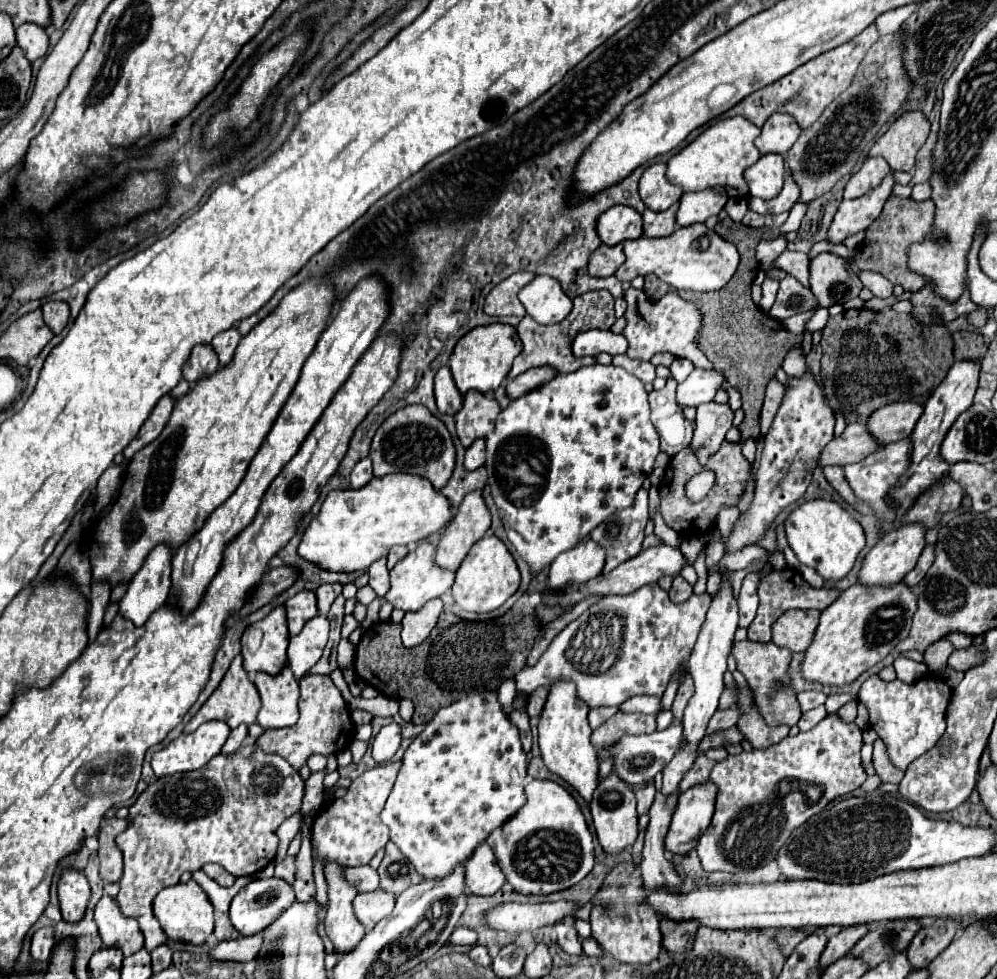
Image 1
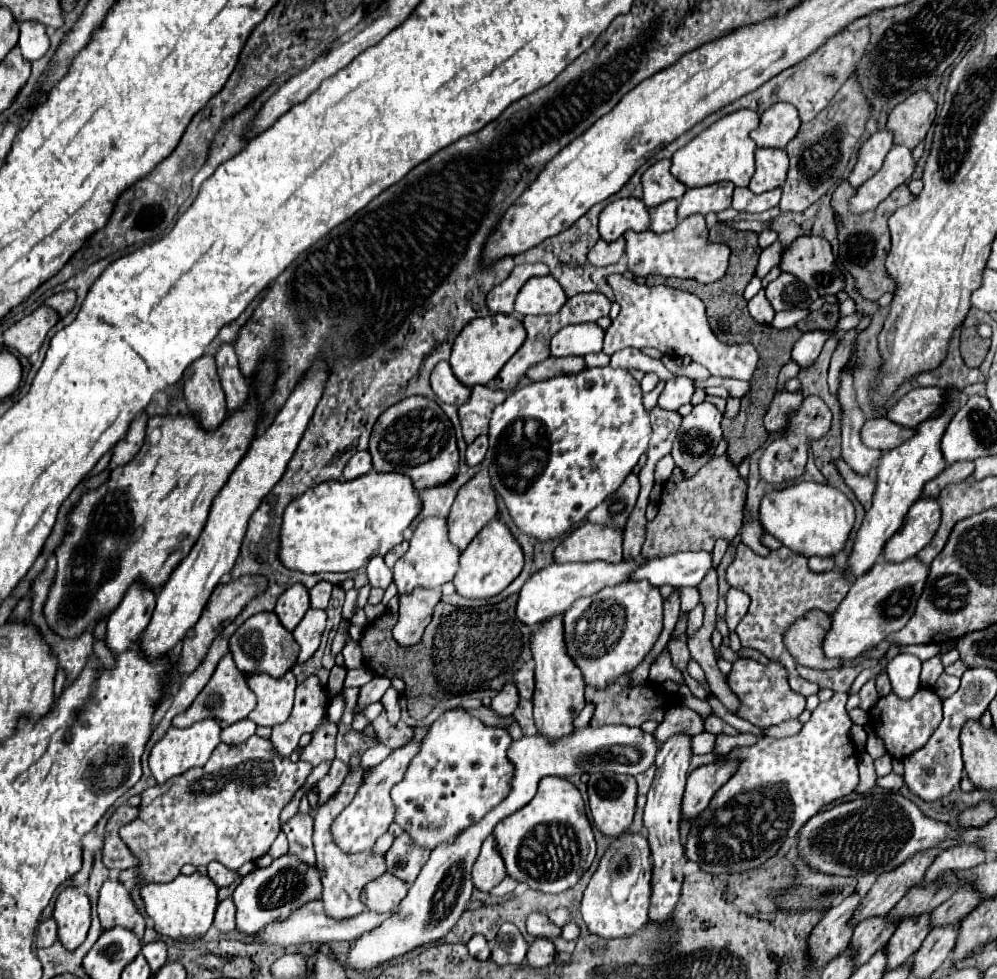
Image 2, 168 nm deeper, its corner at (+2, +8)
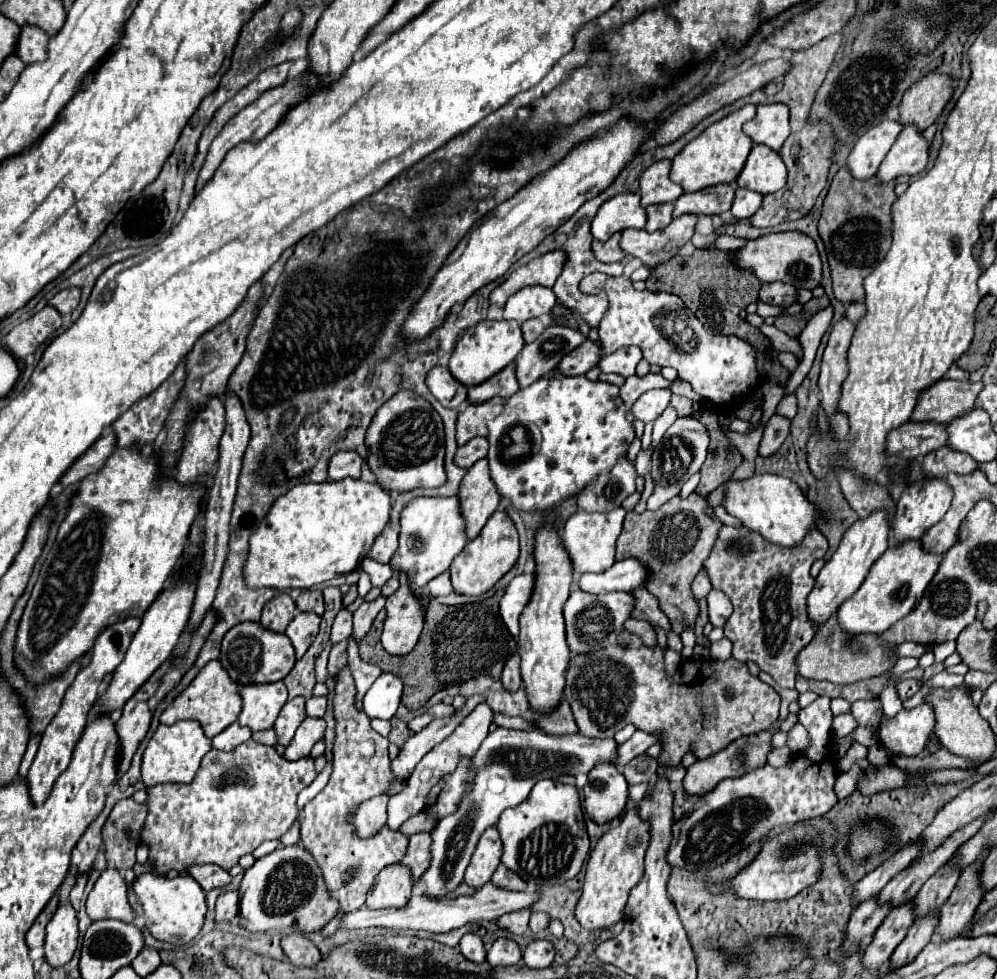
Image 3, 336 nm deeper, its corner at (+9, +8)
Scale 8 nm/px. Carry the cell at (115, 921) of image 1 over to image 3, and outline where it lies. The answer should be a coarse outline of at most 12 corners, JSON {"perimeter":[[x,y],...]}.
{"perimeter":[[107,867],[87,897],[93,921],[133,921],[127,883]]}

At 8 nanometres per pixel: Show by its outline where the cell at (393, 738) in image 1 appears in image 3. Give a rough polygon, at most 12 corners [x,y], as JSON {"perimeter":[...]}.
{"perimeter":[[381,673],[365,693],[369,717],[391,719],[401,701],[403,681]]}

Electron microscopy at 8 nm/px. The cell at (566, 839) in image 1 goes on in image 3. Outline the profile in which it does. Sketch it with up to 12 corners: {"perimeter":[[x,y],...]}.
{"perimeter":[[537,781],[505,809],[503,865],[531,889],[589,853],[579,791]]}

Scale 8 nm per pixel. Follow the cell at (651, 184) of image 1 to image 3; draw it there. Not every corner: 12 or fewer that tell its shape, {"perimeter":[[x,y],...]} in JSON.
{"perimeter":[[657,161],[639,181],[643,207],[675,201],[683,189],[669,179],[671,161]]}

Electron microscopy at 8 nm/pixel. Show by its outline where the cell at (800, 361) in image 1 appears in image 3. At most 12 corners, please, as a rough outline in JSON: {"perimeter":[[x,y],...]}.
{"perimeter":[[781,415],[769,419],[761,447],[761,457],[779,451],[789,435],[791,421]]}

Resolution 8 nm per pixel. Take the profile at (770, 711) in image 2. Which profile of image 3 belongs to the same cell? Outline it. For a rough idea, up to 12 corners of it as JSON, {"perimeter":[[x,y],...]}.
{"perimeter":[[627,629],[571,653],[579,733],[657,733],[659,765],[769,729],[779,695],[737,659]]}

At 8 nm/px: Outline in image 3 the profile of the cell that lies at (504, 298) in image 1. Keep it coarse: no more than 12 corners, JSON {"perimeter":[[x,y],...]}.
{"perimeter":[[549,251],[515,269],[493,293],[505,301],[529,285],[553,287],[567,255]]}

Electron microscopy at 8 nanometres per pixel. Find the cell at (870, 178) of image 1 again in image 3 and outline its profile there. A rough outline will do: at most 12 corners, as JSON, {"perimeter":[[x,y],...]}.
{"perimeter":[[881,121],[855,143],[853,177],[877,173],[903,125]]}

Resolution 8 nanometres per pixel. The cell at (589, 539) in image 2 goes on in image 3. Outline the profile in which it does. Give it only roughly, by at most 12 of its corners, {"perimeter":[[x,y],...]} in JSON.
{"perimeter":[[625,509],[577,511],[563,545],[577,573],[615,563]]}

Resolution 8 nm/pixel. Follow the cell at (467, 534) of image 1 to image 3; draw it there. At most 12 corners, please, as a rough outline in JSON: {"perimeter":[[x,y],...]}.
{"perimeter":[[487,459],[459,487],[467,535],[475,539],[501,501]]}

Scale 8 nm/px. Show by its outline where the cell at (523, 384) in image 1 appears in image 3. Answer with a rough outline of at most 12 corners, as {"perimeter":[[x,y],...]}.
{"perimeter":[[587,339],[561,363],[563,375],[597,367],[601,347]]}

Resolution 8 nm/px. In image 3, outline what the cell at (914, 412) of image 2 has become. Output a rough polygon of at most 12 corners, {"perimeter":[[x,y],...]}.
{"perimeter":[[941,379],[911,421],[953,421],[975,409],[981,383]]}

